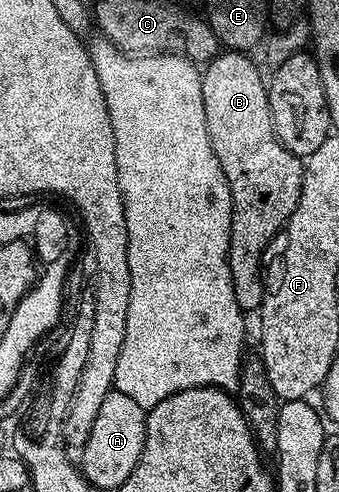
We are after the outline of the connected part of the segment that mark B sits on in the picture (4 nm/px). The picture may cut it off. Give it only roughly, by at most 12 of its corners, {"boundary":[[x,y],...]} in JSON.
{"boundary":[[244,51],[201,71],[207,137],[231,189],[235,301],[257,313],[263,260],[299,201]]}

